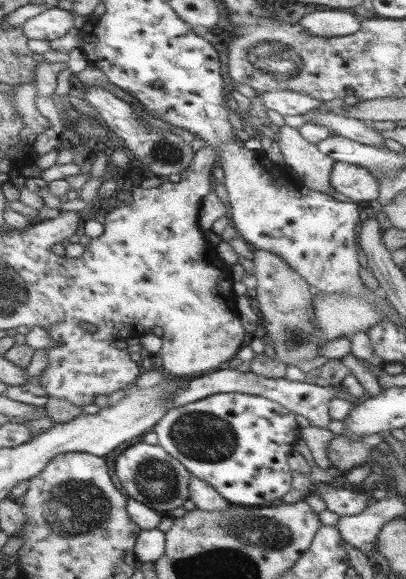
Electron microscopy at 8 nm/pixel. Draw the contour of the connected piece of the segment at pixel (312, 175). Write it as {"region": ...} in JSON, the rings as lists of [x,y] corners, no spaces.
{"region":[[[283,124],[279,127],[277,146],[282,152],[285,172],[299,178],[299,183],[320,194],[328,194],[333,160],[318,151],[314,144],[307,143],[297,129]]]}

